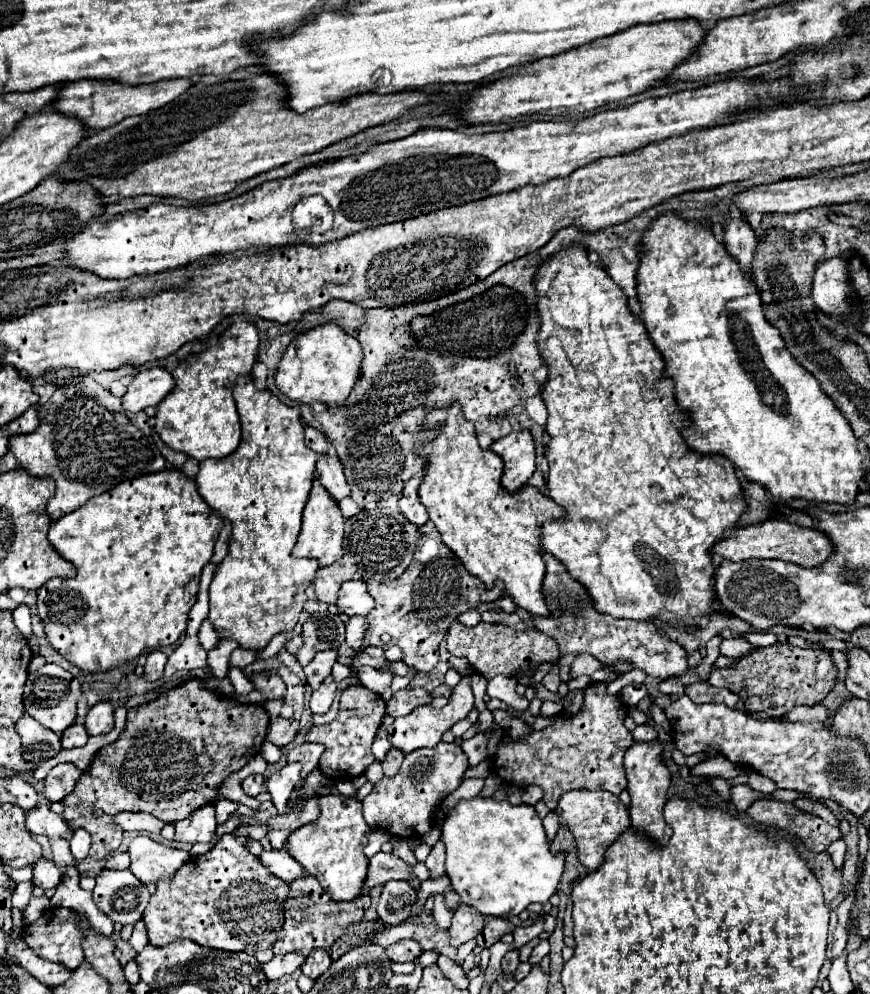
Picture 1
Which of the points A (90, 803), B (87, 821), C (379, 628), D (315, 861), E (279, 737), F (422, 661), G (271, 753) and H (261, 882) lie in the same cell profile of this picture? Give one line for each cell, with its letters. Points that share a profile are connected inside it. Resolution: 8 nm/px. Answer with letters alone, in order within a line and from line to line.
A B
C F
D
E
G
H

